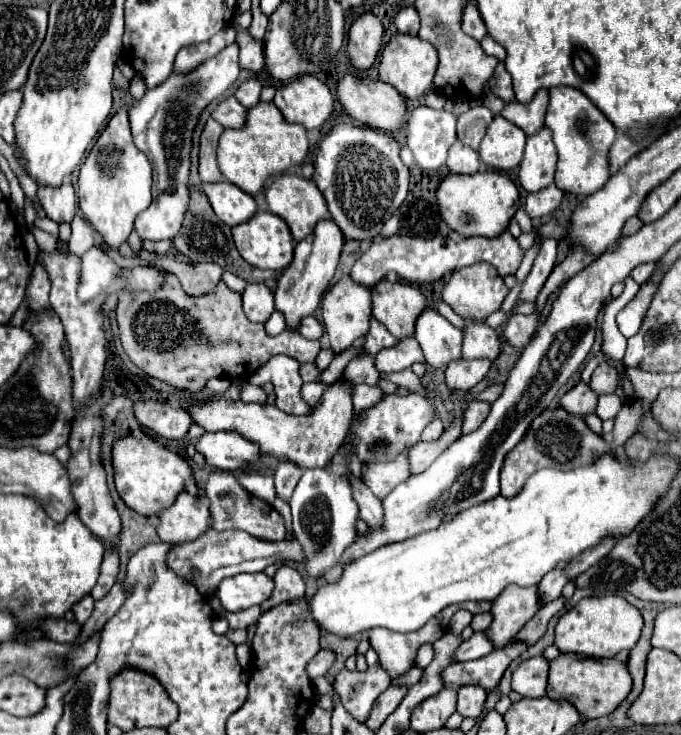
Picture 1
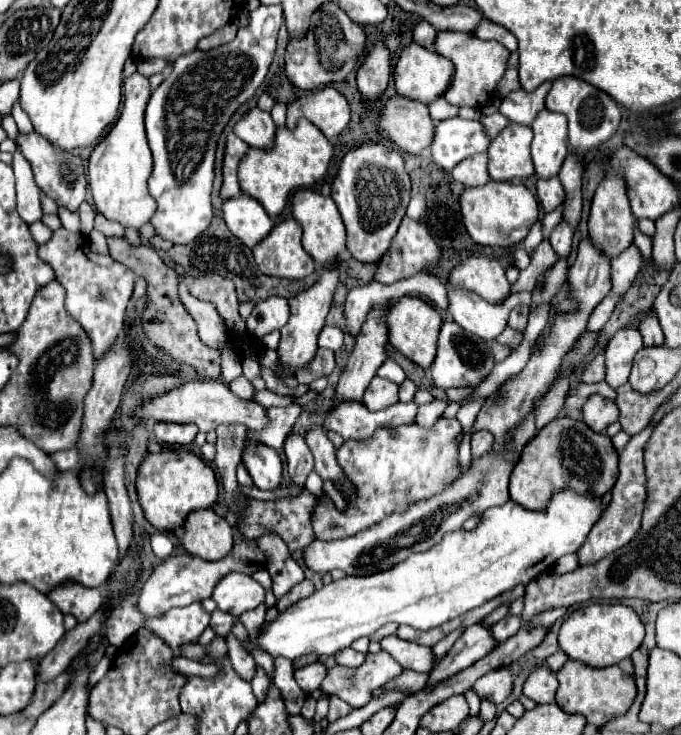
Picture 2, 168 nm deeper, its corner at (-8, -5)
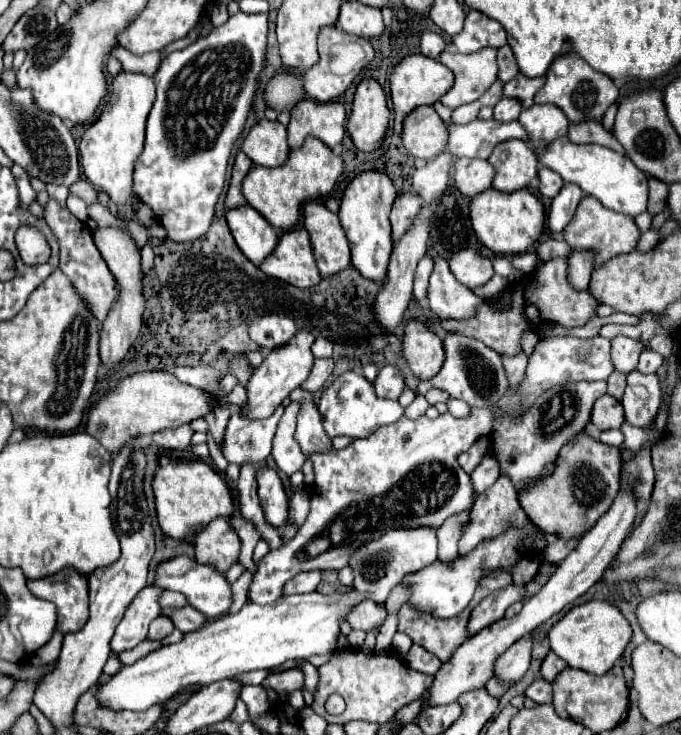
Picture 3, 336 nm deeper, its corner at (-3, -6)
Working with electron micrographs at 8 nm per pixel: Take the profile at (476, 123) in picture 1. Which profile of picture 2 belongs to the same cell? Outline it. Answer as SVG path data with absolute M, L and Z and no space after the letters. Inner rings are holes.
M492 113L492 115L482 115L480 117L480 123L484 127L484 133L494 139L506 125L508 125L508 119L502 117L502 113Z

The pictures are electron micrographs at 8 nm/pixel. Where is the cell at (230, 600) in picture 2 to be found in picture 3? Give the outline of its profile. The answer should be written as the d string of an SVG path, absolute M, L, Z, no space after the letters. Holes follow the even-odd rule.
M175 556L175 558L169 558L169 560L163 560L157 564L157 570L155 570L155 580L153 580L153 586L161 588L161 590L175 590L175 592L181 592L189 606L197 608L201 614L205 614L209 620L215 620L223 614L229 612L229 606L231 606L231 588L225 580L223 574L219 574L213 566L203 566L199 562L195 562L193 558L189 556Z

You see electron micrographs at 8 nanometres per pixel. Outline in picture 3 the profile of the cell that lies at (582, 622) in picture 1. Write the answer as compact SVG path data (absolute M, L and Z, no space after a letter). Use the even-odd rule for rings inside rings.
M591 600L579 606L573 606L551 630L549 642L551 650L567 662L571 668L585 670L589 674L605 674L621 658L625 646L631 640L631 626L617 606L601 600Z

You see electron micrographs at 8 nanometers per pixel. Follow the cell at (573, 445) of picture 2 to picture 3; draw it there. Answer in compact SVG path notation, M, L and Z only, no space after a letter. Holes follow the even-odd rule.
M579 434L571 446L563 448L559 454L559 466L555 474L547 478L547 482L539 482L539 486L531 486L527 494L519 494L519 502L531 522L539 526L547 534L555 534L557 538L579 538L595 522L609 510L615 494L621 488L621 452L619 448L607 446L599 440L593 440L589 434Z

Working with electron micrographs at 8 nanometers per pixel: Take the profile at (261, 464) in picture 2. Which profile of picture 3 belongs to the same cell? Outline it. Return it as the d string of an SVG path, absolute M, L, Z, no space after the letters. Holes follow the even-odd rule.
M263 466L263 470L259 470L259 500L261 500L261 508L265 512L265 520L277 528L285 526L289 520L289 498L283 490L281 478L277 476L277 472L273 468Z

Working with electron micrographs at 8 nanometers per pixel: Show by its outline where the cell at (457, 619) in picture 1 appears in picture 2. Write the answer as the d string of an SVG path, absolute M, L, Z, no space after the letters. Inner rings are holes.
M460 627L460 629L456 629L456 631L452 631L452 633L448 633L442 641L438 641L434 647L432 647L432 651L434 651L434 655L436 655L436 659L440 659L452 645L454 645L454 641L460 637L464 633L464 629Z

